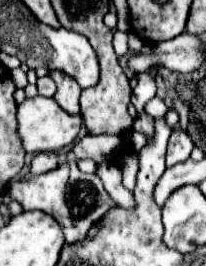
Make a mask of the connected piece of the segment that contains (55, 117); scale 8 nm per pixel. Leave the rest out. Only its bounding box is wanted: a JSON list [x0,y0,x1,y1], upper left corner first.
[17,97,81,153]

